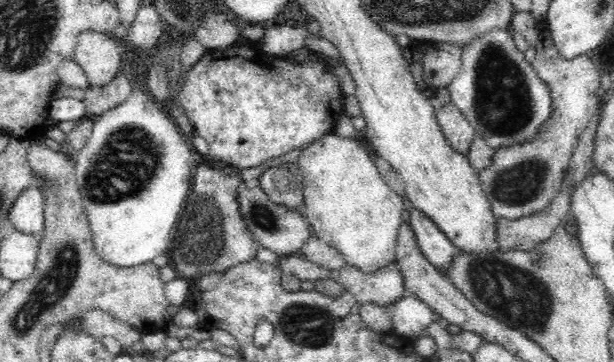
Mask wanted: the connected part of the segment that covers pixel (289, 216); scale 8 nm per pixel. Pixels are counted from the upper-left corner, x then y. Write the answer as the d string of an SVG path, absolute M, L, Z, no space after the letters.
M244 182L238 188L238 202L240 202L240 210L242 210L242 216L244 216L244 222L250 230L250 234L262 248L266 248L278 256L296 256L296 254L304 256L304 244L310 240L310 236L314 232L312 232L308 218L302 214L302 210L278 206L276 202L272 202L268 198L268 194L260 186L246 190Z

